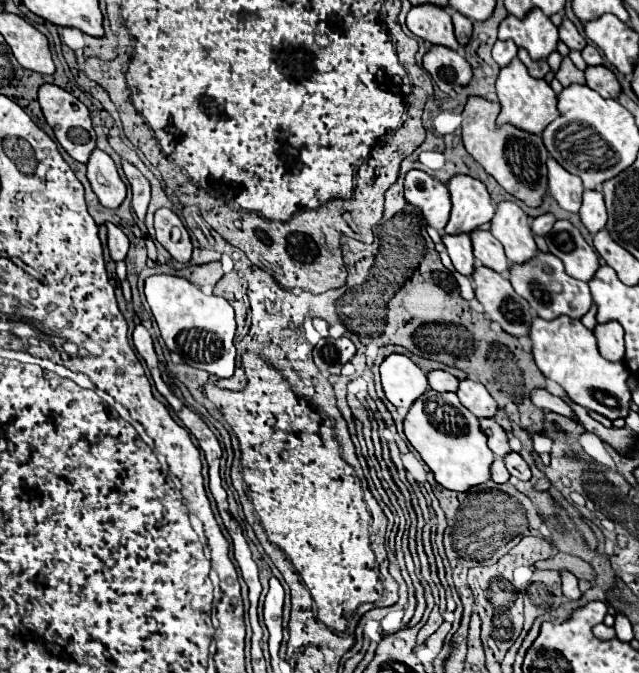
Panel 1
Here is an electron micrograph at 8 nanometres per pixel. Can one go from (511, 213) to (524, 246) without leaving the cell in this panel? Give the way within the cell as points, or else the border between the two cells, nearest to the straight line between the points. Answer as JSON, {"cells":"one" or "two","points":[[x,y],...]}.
{"cells":"one","points":[[510,232]]}

